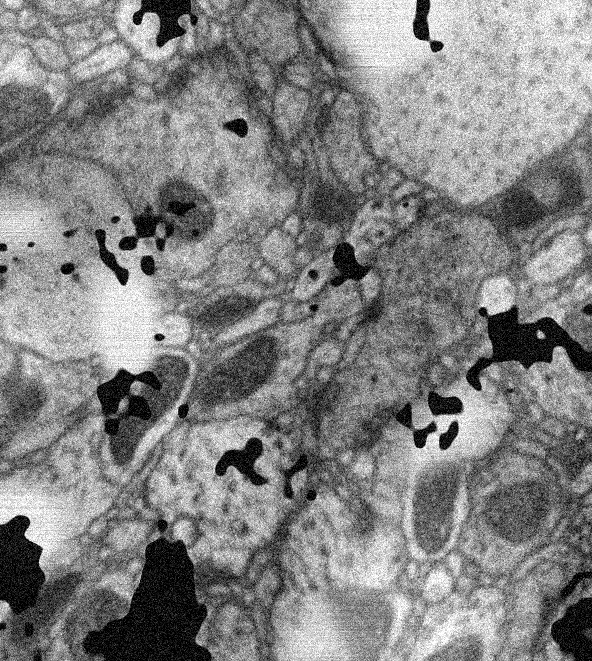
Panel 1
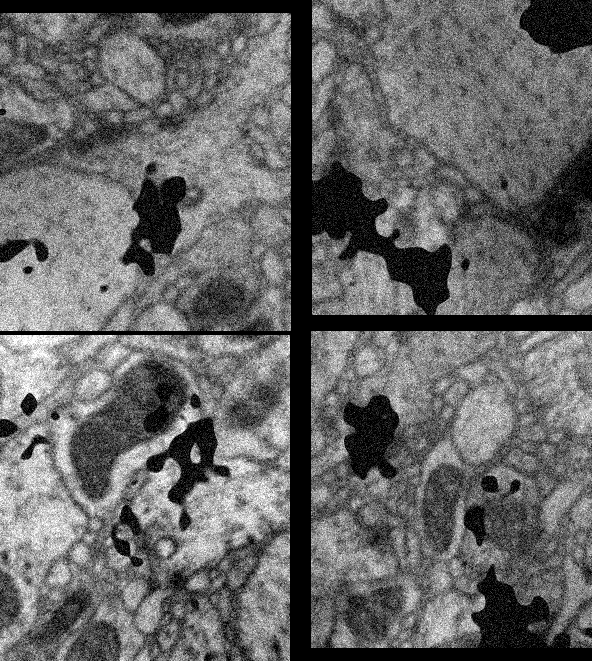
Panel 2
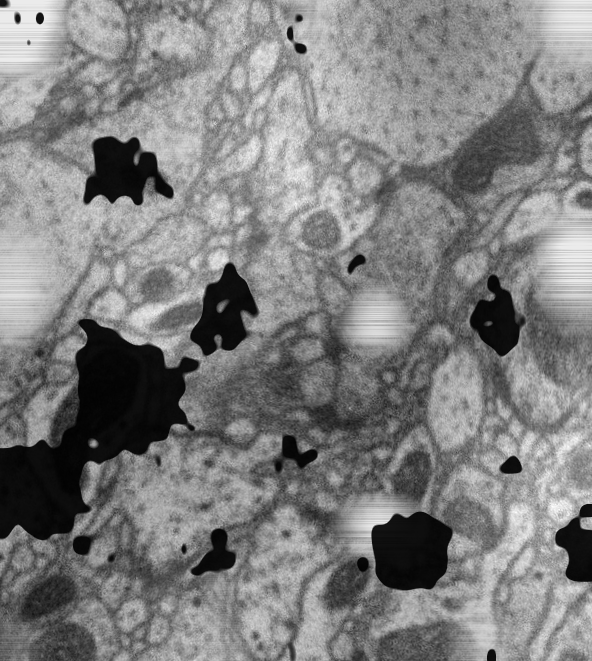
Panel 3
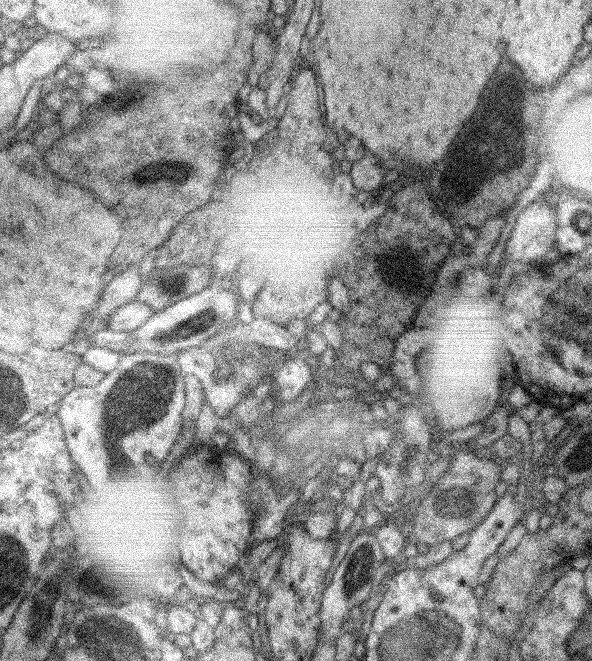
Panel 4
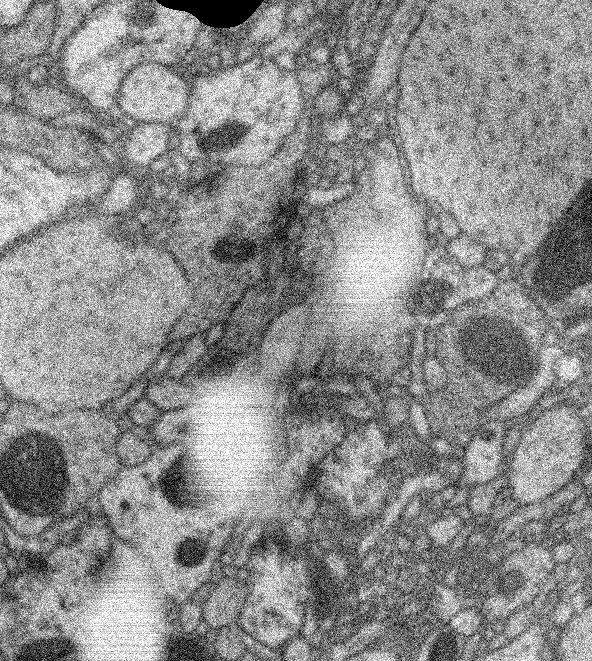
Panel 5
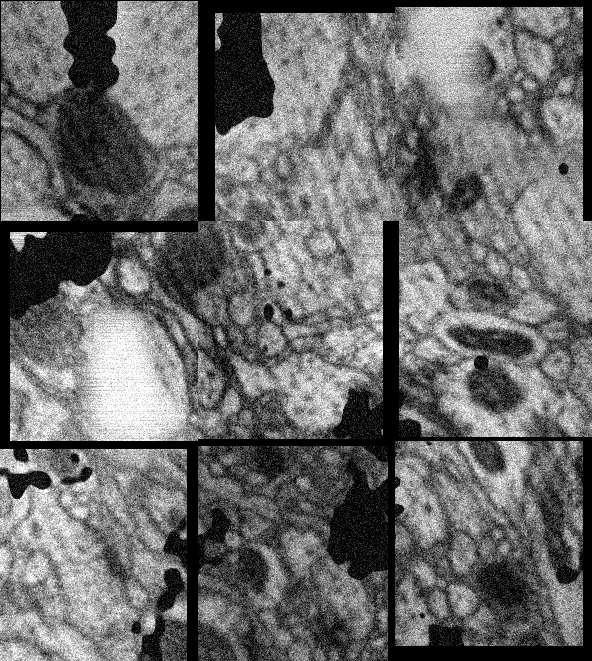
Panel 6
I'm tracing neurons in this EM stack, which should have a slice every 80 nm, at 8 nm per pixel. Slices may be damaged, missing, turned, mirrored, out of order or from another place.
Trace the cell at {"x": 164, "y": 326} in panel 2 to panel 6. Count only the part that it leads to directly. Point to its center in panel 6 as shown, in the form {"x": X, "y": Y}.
{"x": 534, "y": 308}

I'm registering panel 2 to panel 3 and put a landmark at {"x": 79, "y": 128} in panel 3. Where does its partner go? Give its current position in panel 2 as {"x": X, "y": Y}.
{"x": 113, "y": 148}

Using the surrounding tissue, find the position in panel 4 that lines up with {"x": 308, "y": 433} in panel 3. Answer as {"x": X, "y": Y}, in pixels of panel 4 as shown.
{"x": 312, "y": 436}

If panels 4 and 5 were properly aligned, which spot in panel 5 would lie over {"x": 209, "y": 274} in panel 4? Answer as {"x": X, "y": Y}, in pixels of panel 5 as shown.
{"x": 264, "y": 359}

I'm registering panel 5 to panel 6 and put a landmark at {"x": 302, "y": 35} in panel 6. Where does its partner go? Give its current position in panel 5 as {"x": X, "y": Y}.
{"x": 439, "y": 102}

